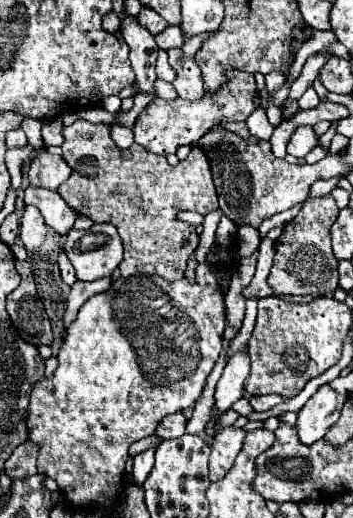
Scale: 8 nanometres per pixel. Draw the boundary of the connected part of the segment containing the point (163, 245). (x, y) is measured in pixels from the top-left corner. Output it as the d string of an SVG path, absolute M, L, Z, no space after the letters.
M86 119L74 121L70 127L62 131L64 145L62 157L72 167L72 175L58 187L62 199L76 211L90 217L94 223L112 223L122 241L124 241L124 259L120 263L122 277L130 277L136 273L150 273L166 277L166 281L182 279L182 269L186 267L186 257L198 247L198 233L192 225L180 223L176 219L178 211L198 211L206 215L218 209L218 197L210 175L208 159L202 149L192 145L188 159L180 161L176 167L168 165L165 156L146 151L141 145L134 143L130 149L120 151L110 137L112 125L106 123L90 123Z

